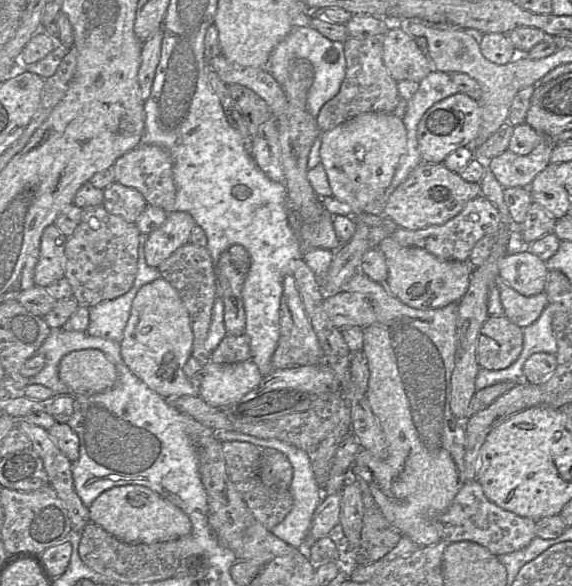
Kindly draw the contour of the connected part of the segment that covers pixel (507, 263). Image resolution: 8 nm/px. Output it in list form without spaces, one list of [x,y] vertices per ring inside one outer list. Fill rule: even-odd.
[[[526,251],[505,254],[499,262],[498,276],[516,292],[529,297],[544,291],[548,271],[545,262]]]

